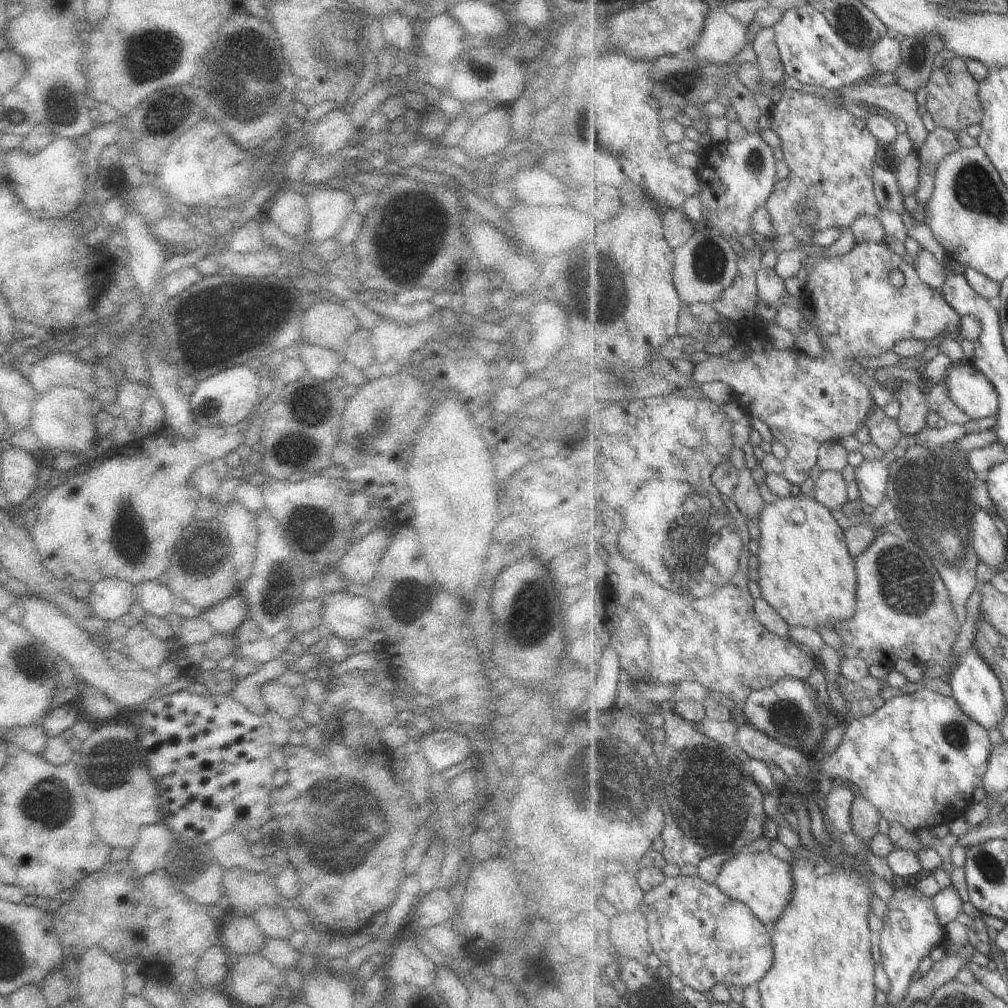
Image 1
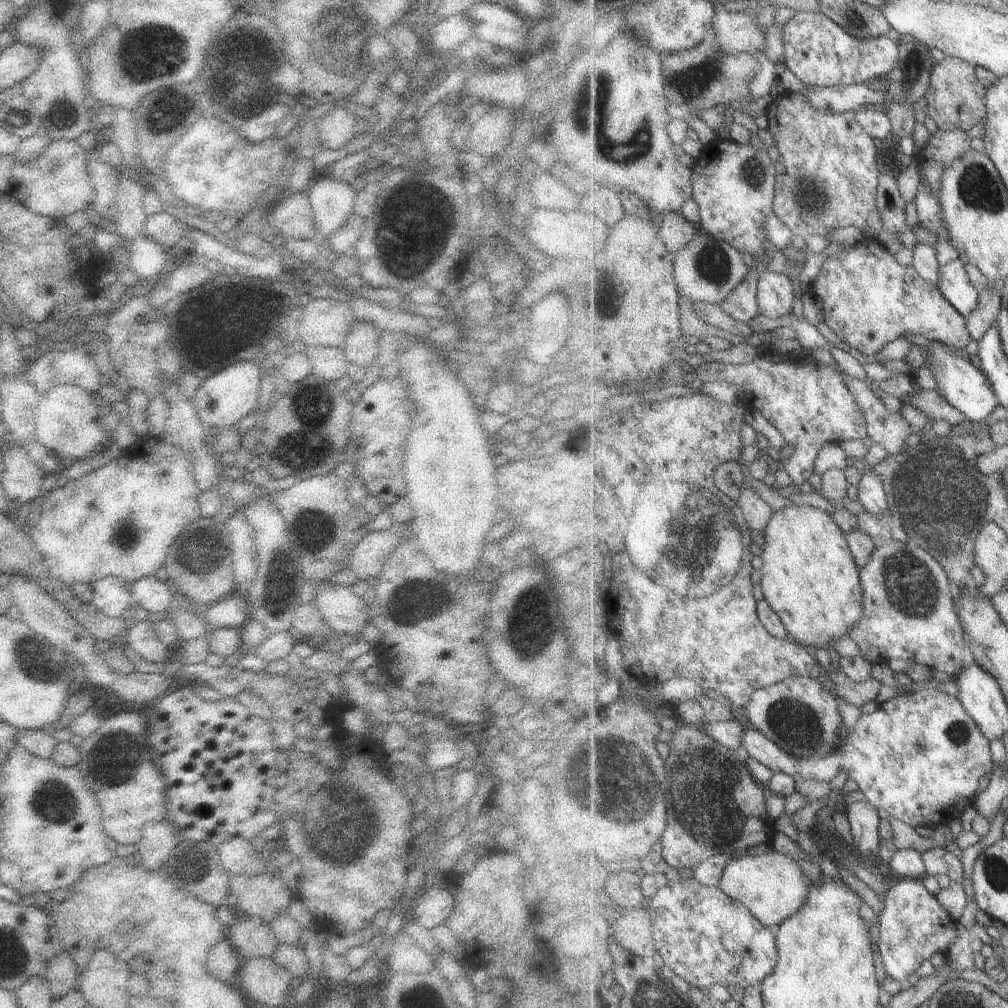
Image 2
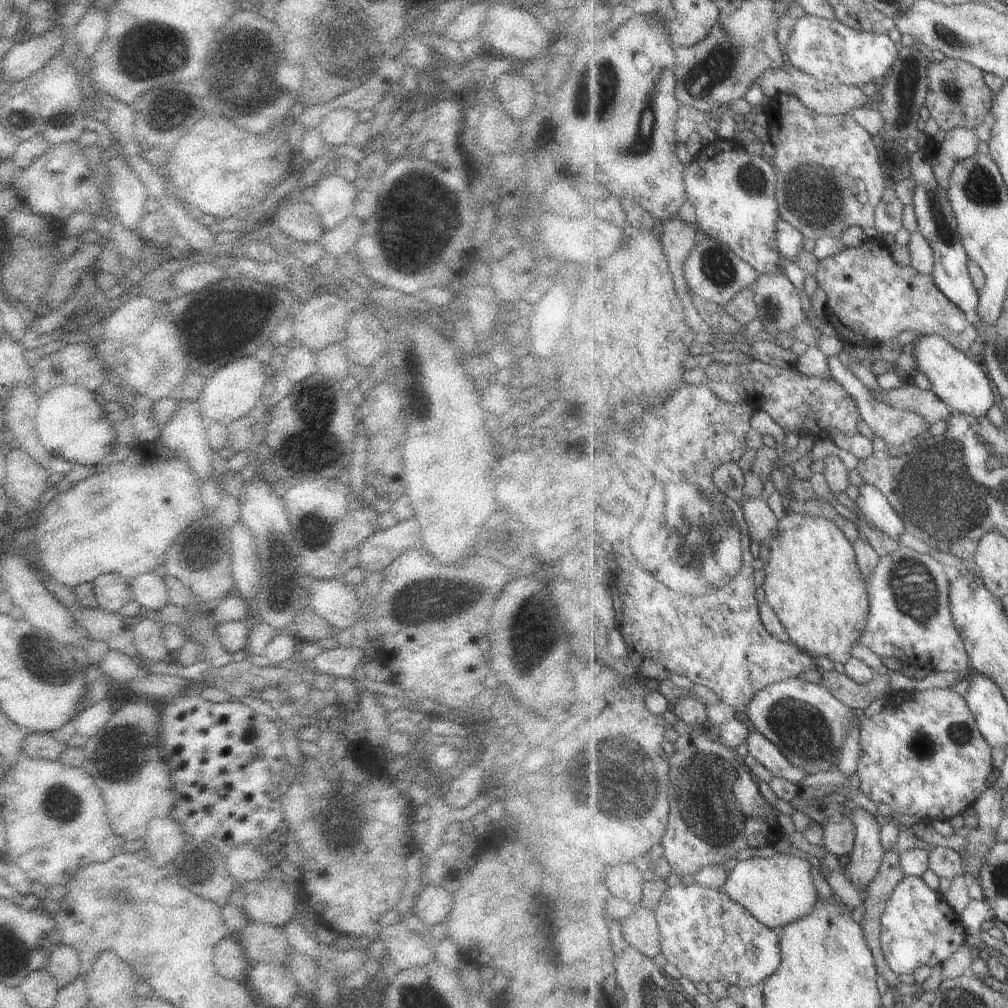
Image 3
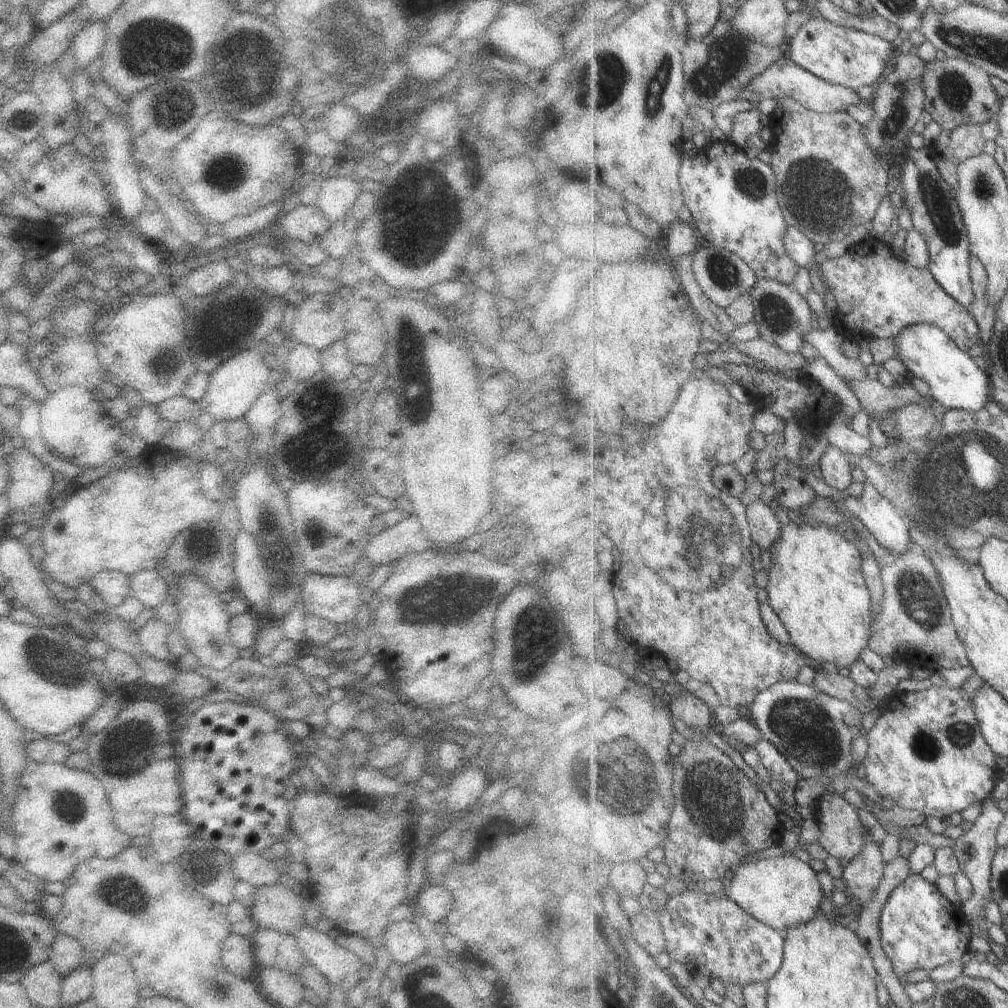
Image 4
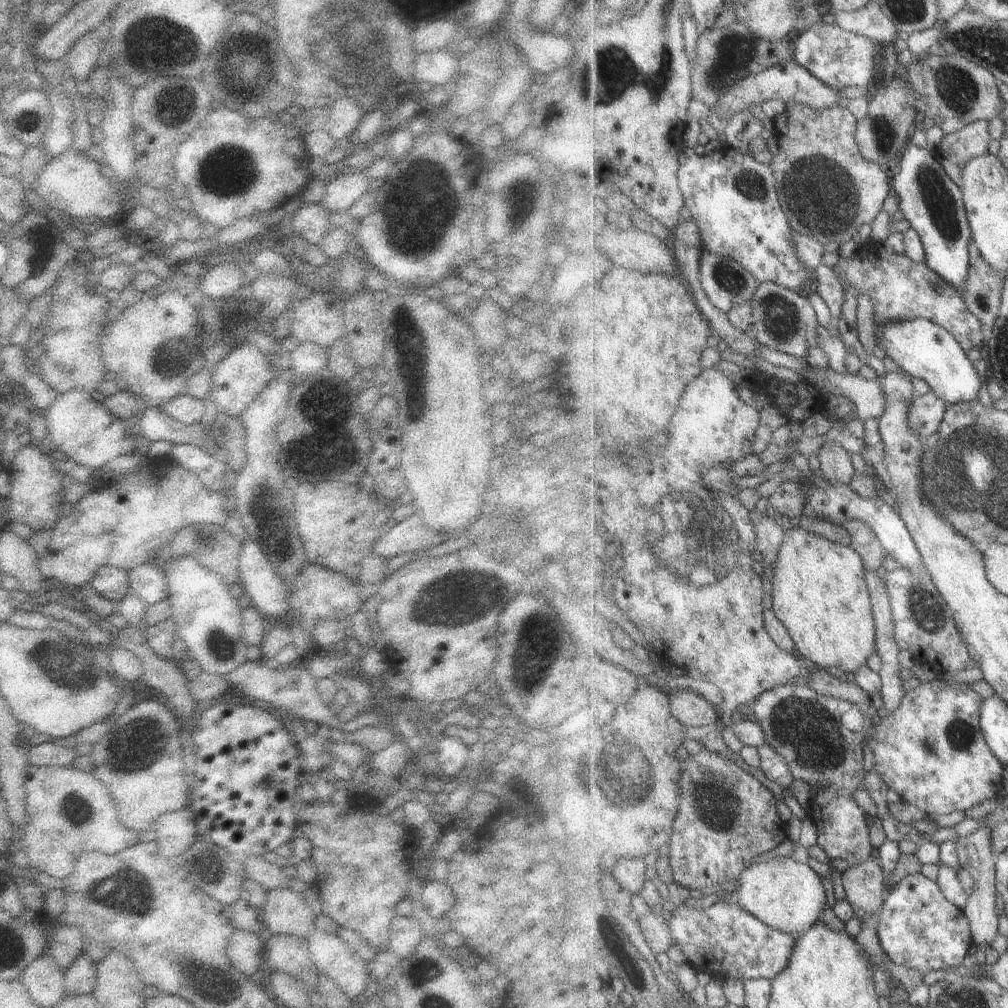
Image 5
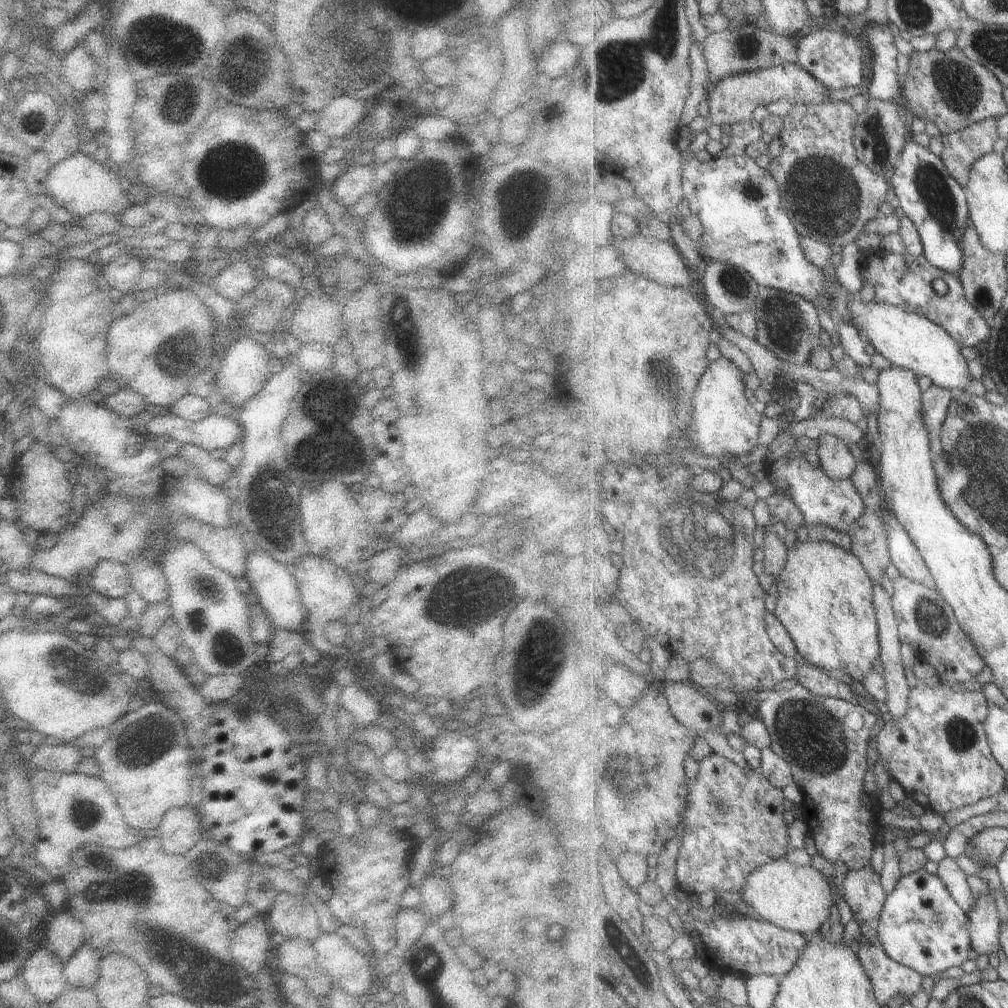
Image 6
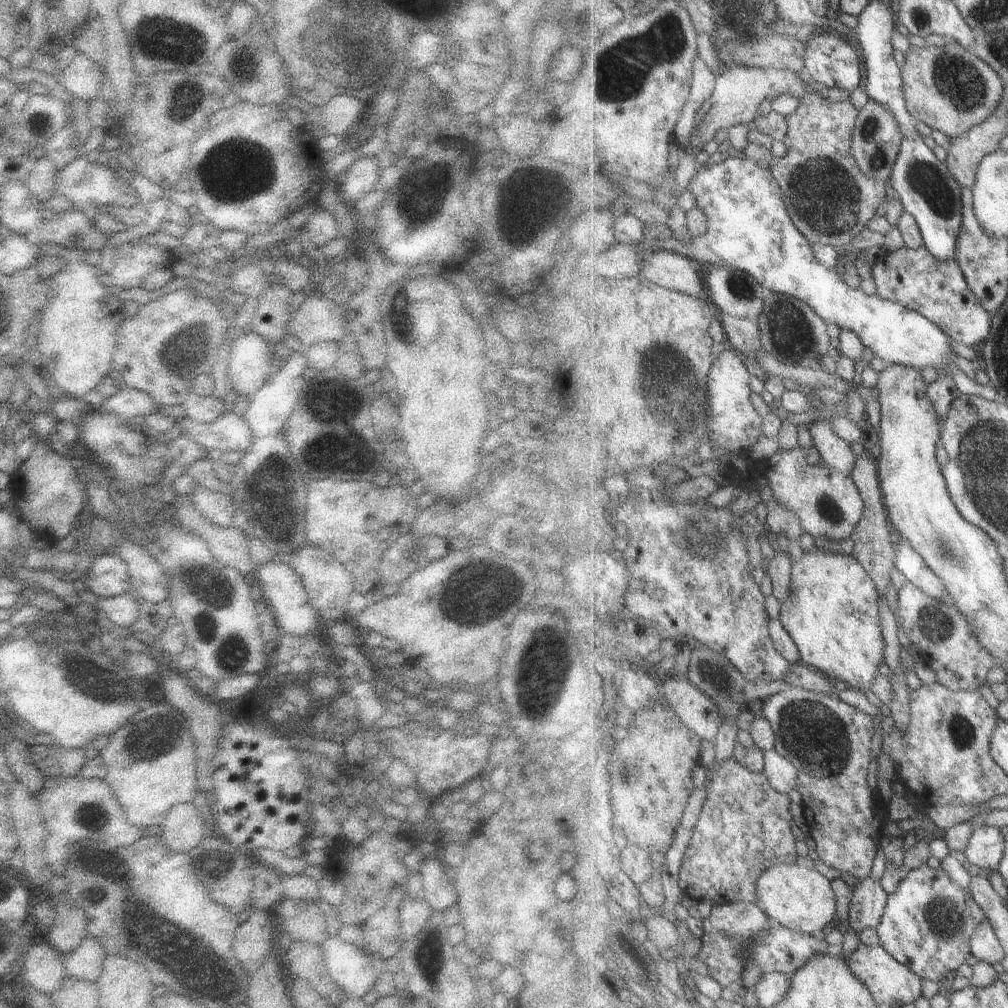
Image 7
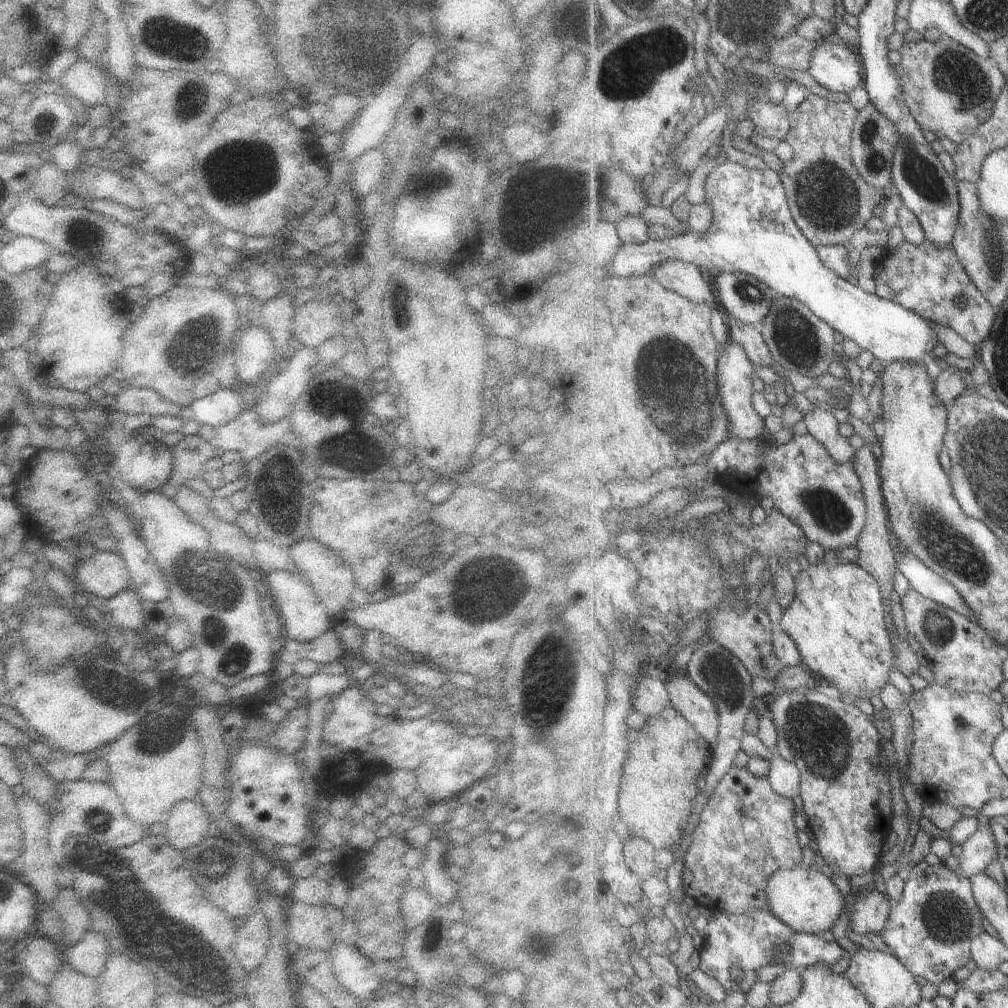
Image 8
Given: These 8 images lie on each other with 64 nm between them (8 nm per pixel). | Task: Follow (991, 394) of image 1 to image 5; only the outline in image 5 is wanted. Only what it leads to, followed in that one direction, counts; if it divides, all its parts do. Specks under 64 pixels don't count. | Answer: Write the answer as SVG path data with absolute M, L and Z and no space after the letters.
M922 318L890 323L885 321L883 324L873 322L873 325L876 342L884 349L886 356L901 370L925 380L931 389L948 402L948 406L977 399L983 382L983 378L977 376L981 372L980 364L971 362L961 343L941 325Z

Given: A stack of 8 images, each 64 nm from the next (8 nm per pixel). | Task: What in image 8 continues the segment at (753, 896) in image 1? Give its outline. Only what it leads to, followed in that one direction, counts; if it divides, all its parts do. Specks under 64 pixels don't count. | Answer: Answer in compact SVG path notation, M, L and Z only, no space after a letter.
M797 865L790 869L775 871L768 880L766 893L771 913L797 933L820 935L831 930L845 910L845 896L833 884L831 877L817 871L815 867Z

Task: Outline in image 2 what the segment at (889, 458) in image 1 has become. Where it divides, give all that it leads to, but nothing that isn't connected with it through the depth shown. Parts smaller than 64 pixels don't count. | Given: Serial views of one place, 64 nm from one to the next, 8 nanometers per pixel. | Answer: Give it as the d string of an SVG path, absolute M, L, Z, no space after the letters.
M872 467L861 473L857 490L859 490L857 501L863 508L863 512L867 512L875 517L880 517L881 512L885 512L885 510L890 512L883 481Z

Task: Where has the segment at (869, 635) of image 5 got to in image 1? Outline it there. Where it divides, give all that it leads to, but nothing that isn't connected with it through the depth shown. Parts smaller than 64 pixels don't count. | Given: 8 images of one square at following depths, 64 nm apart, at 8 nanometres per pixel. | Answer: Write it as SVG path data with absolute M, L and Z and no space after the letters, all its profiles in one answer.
M805 493L789 498L781 497L774 504L765 504L758 518L760 530L759 548L757 552L759 566L758 584L761 596L791 626L809 627L819 630L820 627L833 628L839 621L850 619L856 613L857 571L856 562L849 550L845 531L833 518L830 508L823 503L809 498Z

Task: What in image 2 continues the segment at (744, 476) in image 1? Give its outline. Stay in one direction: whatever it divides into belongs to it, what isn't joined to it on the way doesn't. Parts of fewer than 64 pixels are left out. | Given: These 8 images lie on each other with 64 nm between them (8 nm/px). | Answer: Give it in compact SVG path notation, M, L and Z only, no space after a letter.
M747 488L742 490L737 504L741 507L749 528L765 536L767 525L774 515L771 506L759 494Z

